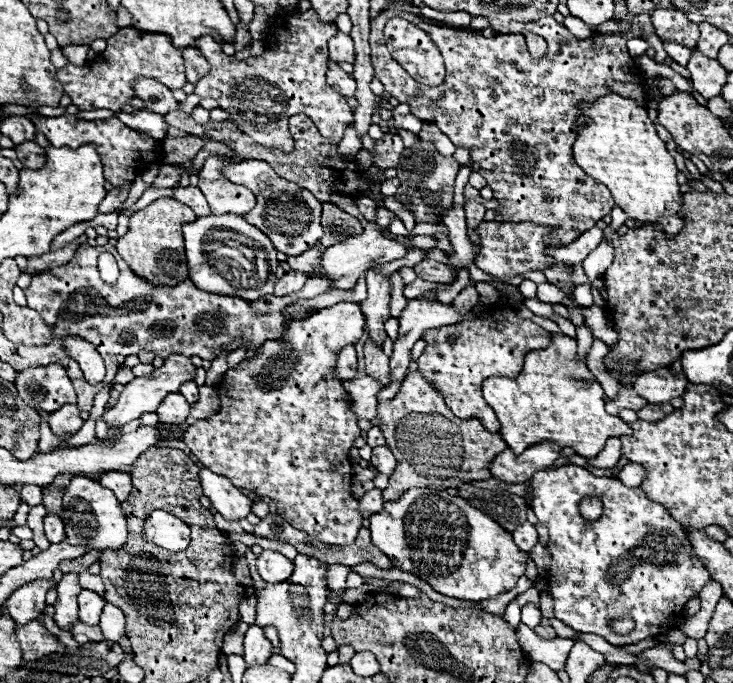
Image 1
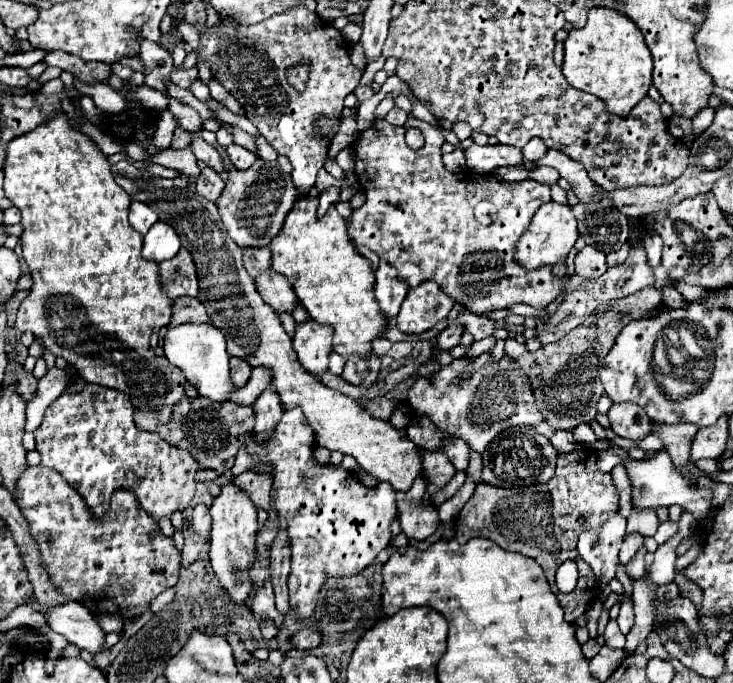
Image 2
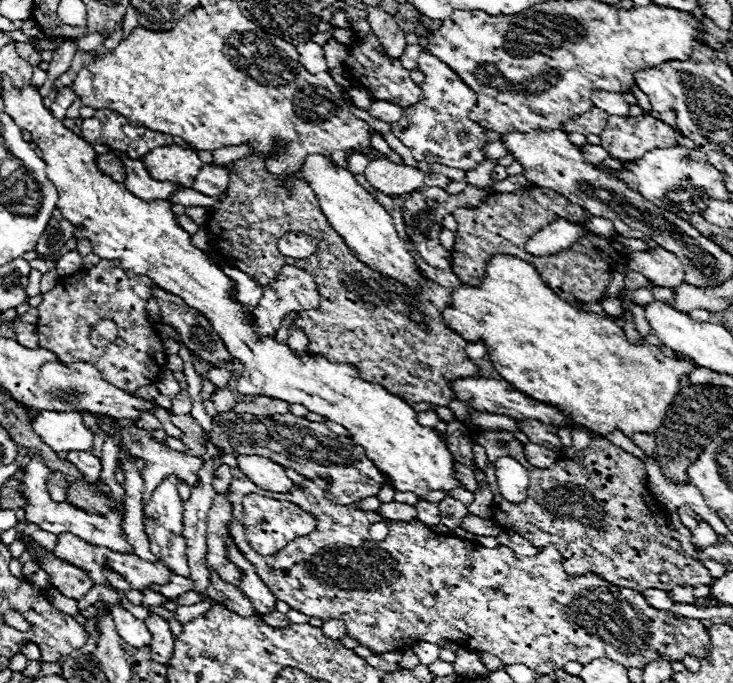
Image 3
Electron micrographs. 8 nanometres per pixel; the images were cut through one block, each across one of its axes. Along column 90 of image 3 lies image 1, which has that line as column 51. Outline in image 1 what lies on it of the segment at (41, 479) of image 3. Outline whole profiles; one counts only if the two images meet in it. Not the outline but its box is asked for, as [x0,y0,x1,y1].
[44,514,66,544]

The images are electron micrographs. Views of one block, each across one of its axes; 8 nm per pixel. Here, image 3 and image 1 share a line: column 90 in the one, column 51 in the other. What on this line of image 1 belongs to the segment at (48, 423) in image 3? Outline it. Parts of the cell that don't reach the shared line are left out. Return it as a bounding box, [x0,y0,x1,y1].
[40,424,68,450]

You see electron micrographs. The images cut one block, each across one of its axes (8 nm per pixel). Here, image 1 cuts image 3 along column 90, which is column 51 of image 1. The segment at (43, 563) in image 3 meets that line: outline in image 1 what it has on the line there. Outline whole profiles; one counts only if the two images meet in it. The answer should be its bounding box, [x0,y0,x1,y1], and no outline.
[2,580,56,626]

